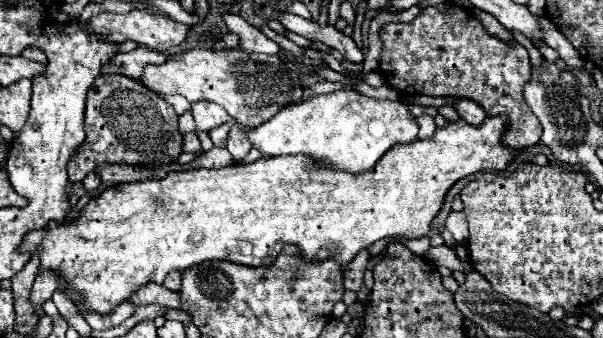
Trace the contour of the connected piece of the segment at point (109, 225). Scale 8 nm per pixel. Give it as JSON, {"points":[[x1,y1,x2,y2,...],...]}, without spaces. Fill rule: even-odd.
{"points":[[504,115,500,117,486,117,482,125,474,127,470,123,466,123,464,119,458,119,454,123,446,123,442,129,438,127,436,133,428,139,416,139,412,143,396,143,390,151,386,151,380,161,364,171,364,173,346,173,342,169,332,167,330,163,324,163,320,159,312,159,308,155,280,155,280,157,262,157,254,163,238,163,238,165,230,165,230,167,222,167,222,169,198,169,198,171,184,171,184,173,168,173,164,179,146,179,146,181,138,181,138,183,126,183,122,185,118,191,114,191,112,187,108,187,100,197,94,197,85,208,79,213,79,216,70,223,62,223,62,225,54,225,48,229,38,229,26,235,22,249,26,253,34,253,40,247,40,269,54,269,60,271,62,275,62,289,70,295,72,289,82,293,82,307,86,309,94,309,98,313,110,313,116,305,120,305,122,301,126,301,130,295,134,295,142,285,146,283,162,283,164,277,172,271,172,269,188,269,194,267,196,263,208,261,208,259,220,259,220,261,232,261,232,263,240,263,240,265,250,265,250,267,262,267,268,263,274,263,276,255,282,251,282,245,292,243,298,245,304,251,306,259,336,259,336,263,346,265,348,261,352,261,356,257,358,251,370,247,372,243,376,243,378,239,390,237,390,235,404,235,404,237,422,237,430,231,430,223,436,217,436,213,440,211,444,197,448,193,448,189,460,181,466,175,474,175,480,171,504,171,518,155,518,149,510,149,502,143,504,133,508,129,508,119]]}

